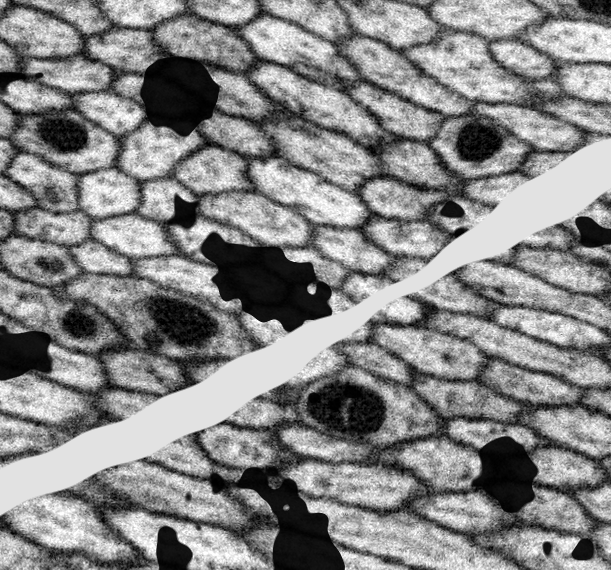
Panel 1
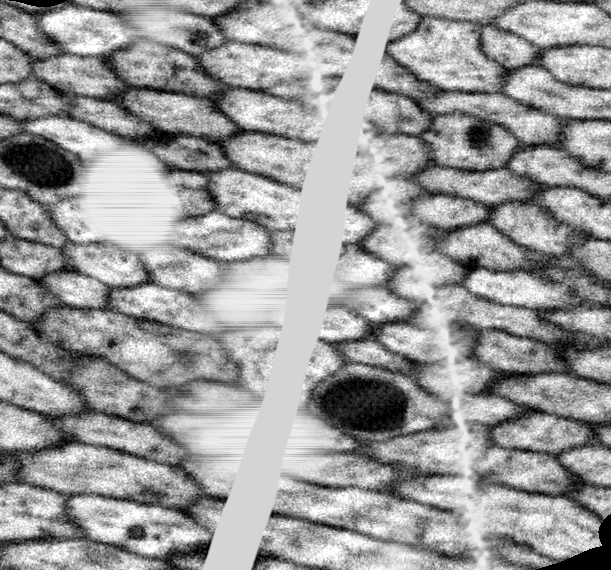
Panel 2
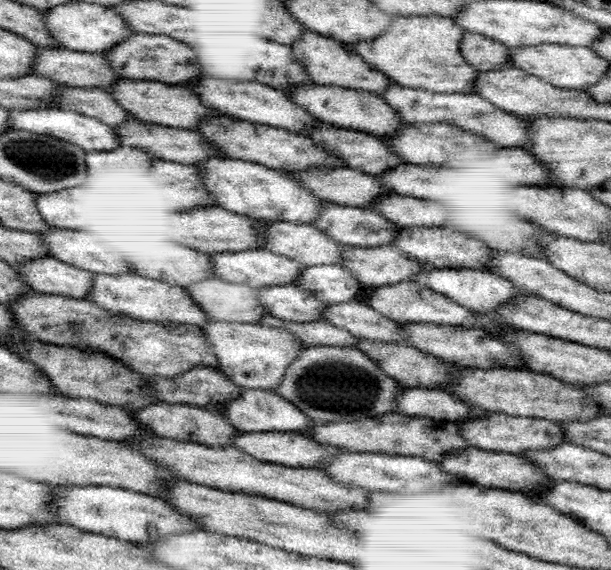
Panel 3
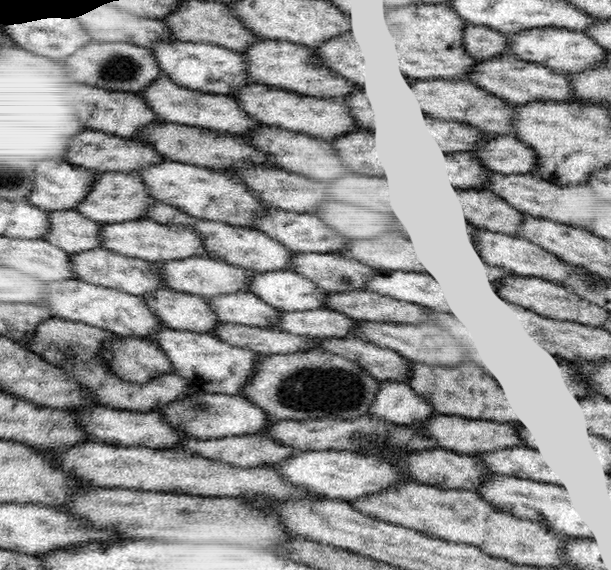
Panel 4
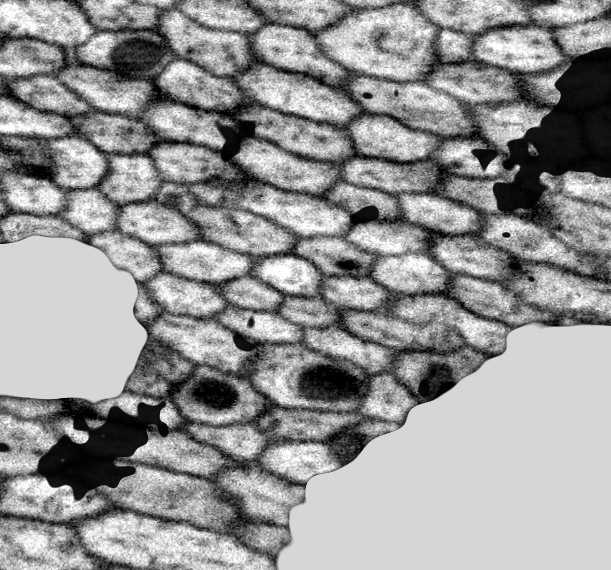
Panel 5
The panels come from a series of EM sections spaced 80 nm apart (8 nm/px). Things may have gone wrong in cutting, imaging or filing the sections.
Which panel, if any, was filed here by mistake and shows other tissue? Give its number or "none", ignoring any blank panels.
none

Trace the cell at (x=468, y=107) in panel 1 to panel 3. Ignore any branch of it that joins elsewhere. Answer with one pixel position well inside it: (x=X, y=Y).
(x=328, y=62)

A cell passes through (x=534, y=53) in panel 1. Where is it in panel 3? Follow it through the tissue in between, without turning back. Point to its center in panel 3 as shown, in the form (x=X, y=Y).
(x=484, y=54)

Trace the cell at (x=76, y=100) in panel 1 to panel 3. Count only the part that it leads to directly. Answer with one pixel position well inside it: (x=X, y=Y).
(x=90, y=135)

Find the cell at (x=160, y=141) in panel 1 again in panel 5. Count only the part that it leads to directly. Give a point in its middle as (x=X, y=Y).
(x=76, y=164)

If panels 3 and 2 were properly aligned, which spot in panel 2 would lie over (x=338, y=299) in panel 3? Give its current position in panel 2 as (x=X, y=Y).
(x=362, y=315)

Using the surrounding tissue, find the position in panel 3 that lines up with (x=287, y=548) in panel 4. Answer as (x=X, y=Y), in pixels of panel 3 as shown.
(x=296, y=544)

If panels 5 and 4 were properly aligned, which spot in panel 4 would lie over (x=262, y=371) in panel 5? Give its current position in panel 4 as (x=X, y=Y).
(x=239, y=381)

